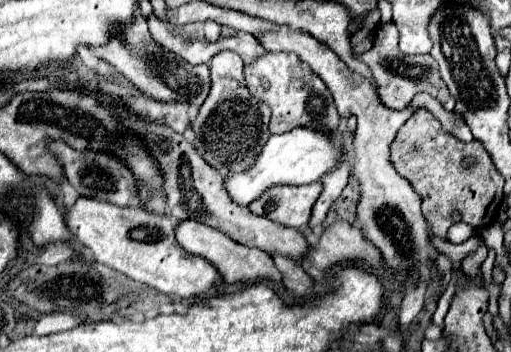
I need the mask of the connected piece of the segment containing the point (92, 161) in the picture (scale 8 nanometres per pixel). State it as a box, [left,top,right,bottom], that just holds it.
[50,141,140,207]

